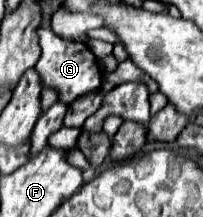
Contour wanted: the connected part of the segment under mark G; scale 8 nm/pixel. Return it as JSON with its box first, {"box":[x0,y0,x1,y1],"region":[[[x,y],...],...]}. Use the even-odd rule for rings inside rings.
{"box":[37,28,101,104],"region":[[[37,28],[39,44],[43,48],[43,54],[39,58],[39,78],[43,88],[53,88],[57,90],[59,102],[71,104],[77,98],[91,94],[101,88],[101,68],[93,52],[89,50],[87,44],[83,42],[73,42],[73,40],[63,40],[61,36],[49,32],[49,28]]]}

